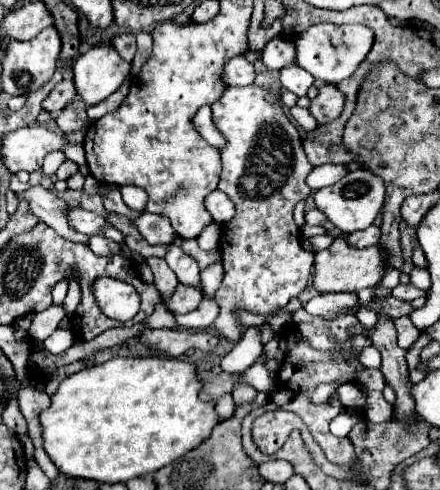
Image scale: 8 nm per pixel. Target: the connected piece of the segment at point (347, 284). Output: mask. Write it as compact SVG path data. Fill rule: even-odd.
M338 237L328 249L314 255L314 287L318 289L318 293L358 293L360 289L374 287L382 277L384 257L380 257L376 245L366 249L352 249L344 241L344 237Z

